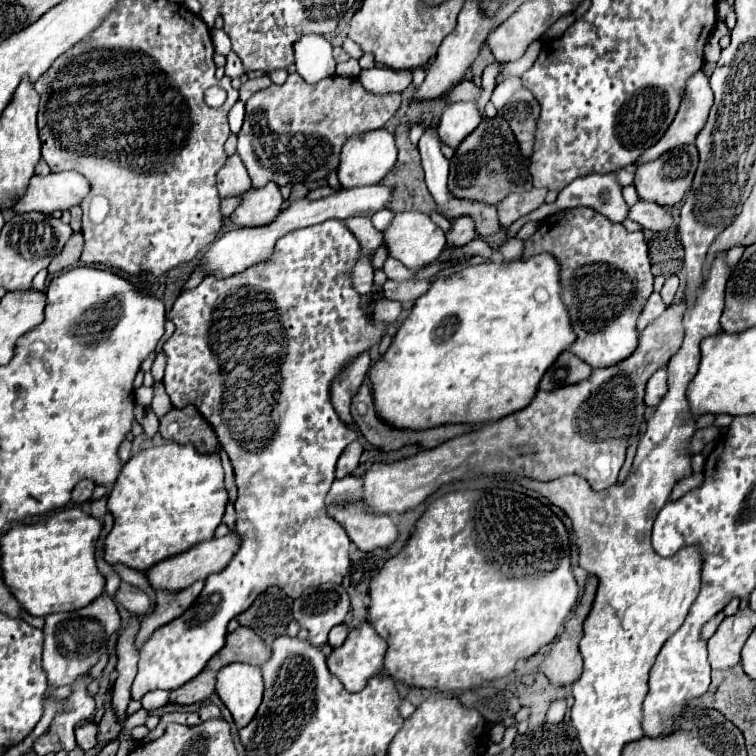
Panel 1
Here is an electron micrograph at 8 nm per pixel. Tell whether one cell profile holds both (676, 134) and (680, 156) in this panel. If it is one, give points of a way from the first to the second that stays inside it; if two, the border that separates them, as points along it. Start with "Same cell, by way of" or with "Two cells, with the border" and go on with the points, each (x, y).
Two cells, with the border (633, 171), (639, 165), (654, 161), (663, 153), (675, 147), (695, 144)

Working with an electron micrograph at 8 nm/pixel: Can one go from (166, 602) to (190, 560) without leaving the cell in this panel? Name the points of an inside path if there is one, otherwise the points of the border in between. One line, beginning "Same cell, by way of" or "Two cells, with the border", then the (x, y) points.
Two cells, with the border (155, 591), (161, 590), (167, 593), (179, 592), (188, 589), (192, 584), (195, 584), (197, 581), (204, 580)

